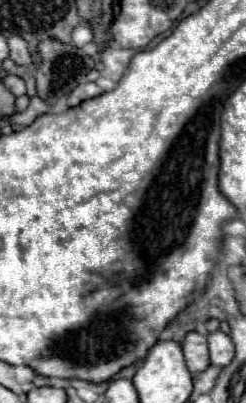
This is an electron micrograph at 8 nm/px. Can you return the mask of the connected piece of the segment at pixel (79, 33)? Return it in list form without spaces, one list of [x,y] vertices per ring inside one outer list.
[[[81,24],[79,28],[75,28],[75,32],[73,32],[73,44],[75,46],[85,46],[85,44],[89,44],[89,42],[93,42],[93,32],[91,32],[91,28],[89,28],[89,24]]]

